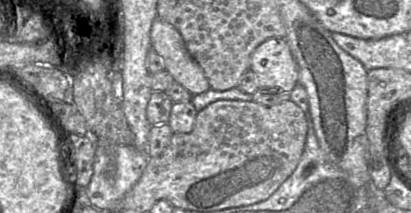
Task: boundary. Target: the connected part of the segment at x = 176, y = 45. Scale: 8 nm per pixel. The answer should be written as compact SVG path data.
M158 16L150 30L151 48L163 59L165 70L174 81L192 95L210 89L209 82L199 64L187 51L178 30Z

